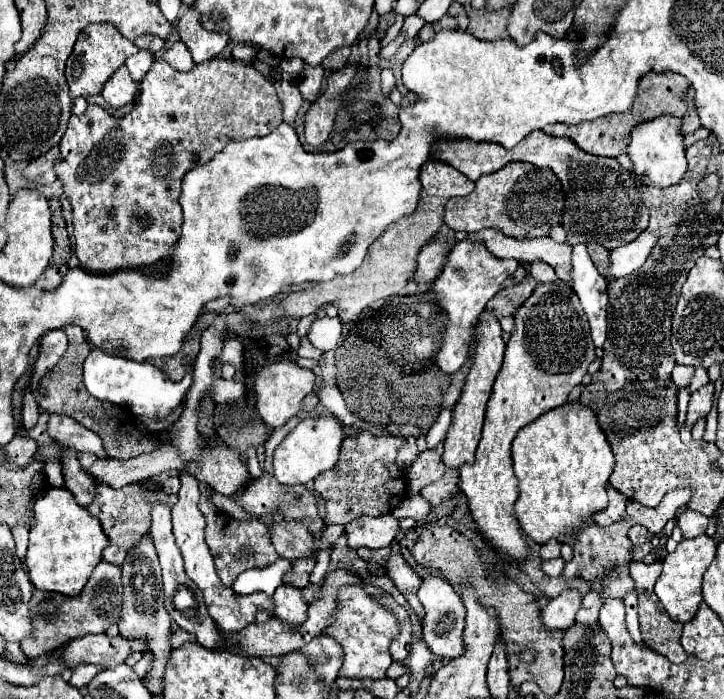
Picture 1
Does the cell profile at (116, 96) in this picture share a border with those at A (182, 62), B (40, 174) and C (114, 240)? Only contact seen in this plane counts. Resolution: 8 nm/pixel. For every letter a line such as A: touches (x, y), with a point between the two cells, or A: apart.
A: apart
B: apart
C: touches (136, 94)

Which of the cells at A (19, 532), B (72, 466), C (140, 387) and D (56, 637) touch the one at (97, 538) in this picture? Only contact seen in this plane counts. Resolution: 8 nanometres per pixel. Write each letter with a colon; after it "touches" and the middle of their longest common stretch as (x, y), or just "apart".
A: touches (27, 545)
B: touches (74, 497)
C: apart
D: touches (66, 594)

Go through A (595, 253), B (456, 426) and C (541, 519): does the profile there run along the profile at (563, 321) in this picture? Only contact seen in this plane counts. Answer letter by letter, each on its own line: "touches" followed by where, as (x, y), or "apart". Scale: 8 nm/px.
A: apart
B: touches (485, 411)
C: touches (513, 469)

